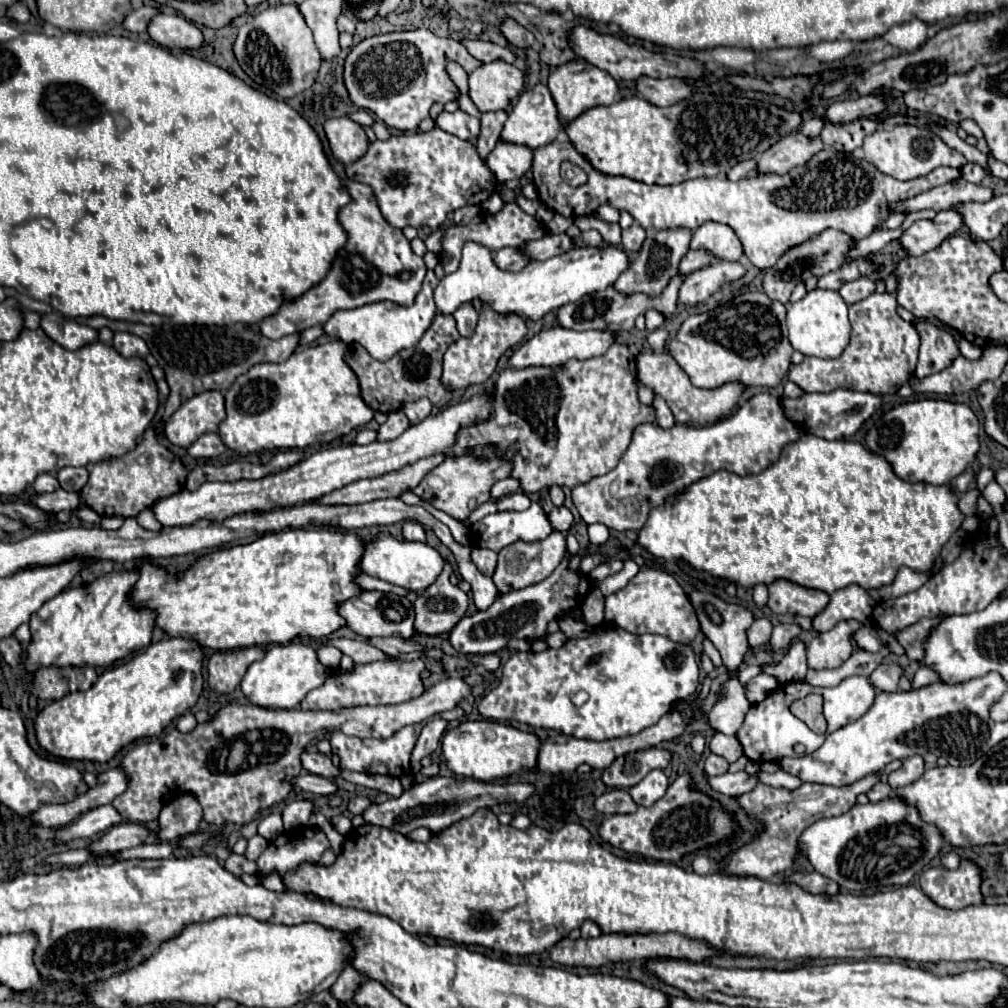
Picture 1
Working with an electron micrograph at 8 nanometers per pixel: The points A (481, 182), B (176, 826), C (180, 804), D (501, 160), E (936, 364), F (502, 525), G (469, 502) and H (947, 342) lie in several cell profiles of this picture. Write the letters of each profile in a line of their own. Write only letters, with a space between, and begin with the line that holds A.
A
B C
D
E H
F
G

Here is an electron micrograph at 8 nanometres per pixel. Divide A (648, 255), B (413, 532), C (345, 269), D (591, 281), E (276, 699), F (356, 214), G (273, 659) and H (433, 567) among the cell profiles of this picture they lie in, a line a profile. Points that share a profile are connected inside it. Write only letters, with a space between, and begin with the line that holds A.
A
B
C F
D
E G
H

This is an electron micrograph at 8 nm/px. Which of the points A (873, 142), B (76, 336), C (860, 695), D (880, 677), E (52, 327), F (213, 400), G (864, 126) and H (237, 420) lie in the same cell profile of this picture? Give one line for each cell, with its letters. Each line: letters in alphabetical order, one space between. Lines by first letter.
A
B E
C
D
F
G
H

